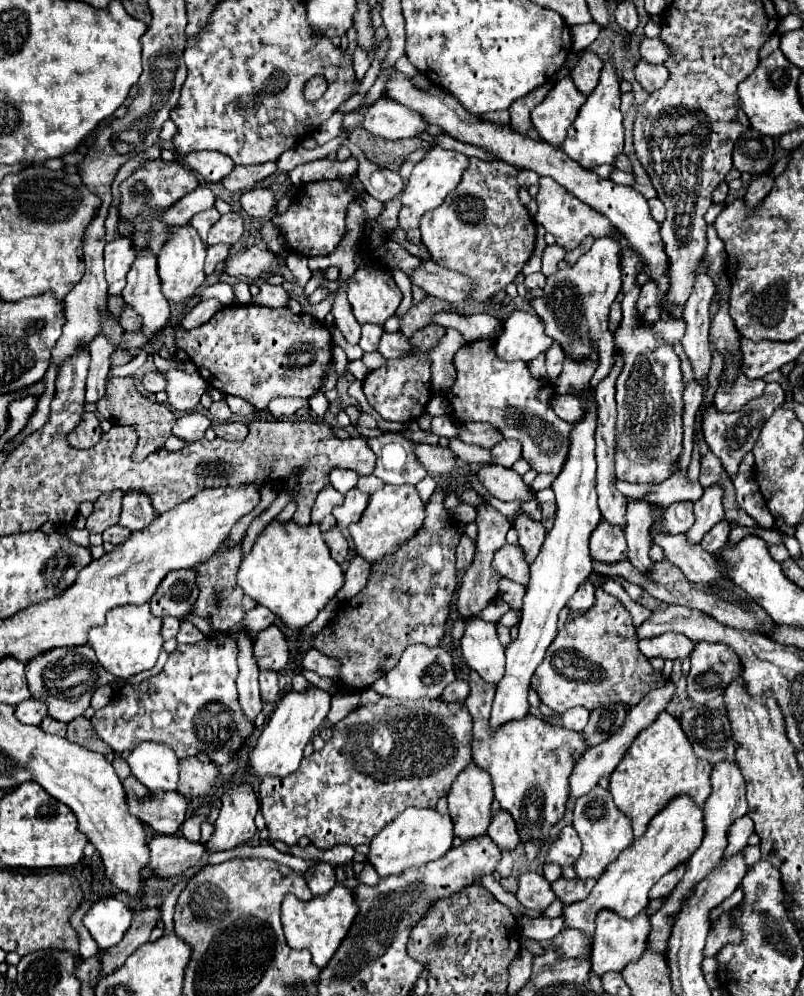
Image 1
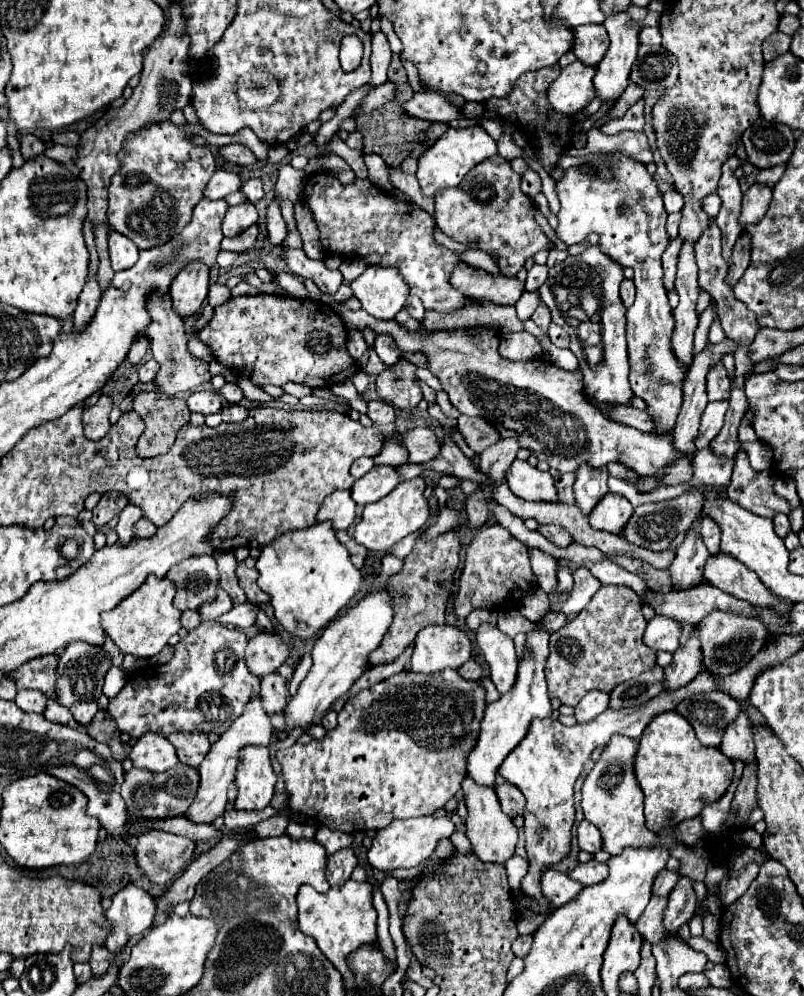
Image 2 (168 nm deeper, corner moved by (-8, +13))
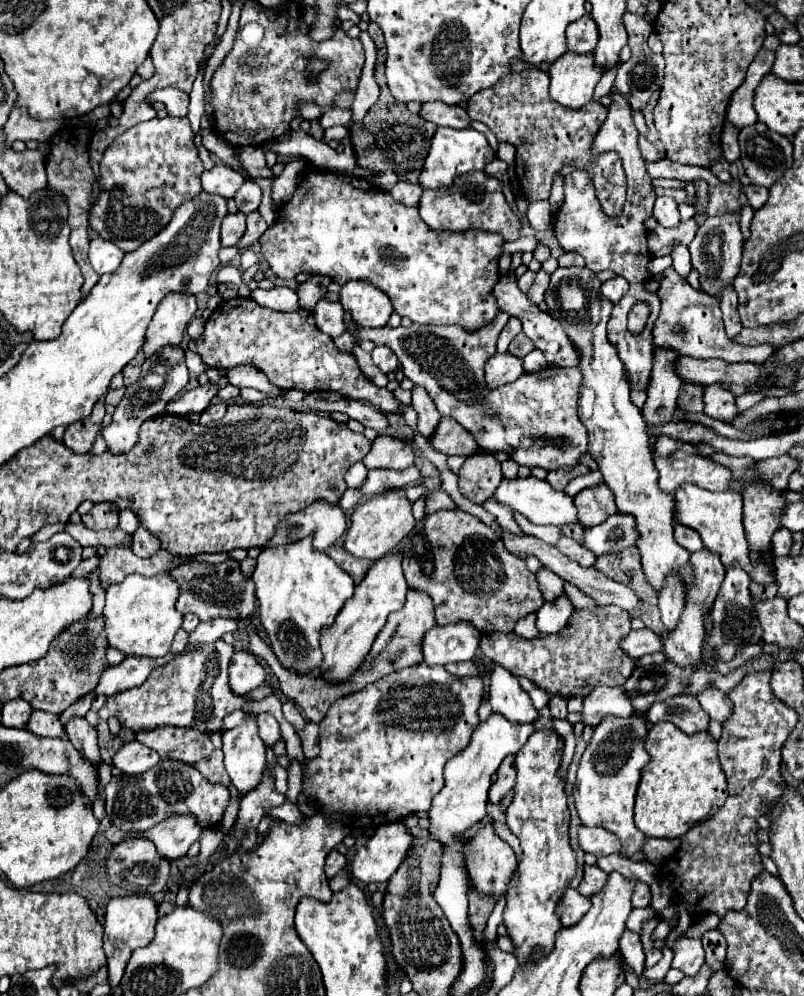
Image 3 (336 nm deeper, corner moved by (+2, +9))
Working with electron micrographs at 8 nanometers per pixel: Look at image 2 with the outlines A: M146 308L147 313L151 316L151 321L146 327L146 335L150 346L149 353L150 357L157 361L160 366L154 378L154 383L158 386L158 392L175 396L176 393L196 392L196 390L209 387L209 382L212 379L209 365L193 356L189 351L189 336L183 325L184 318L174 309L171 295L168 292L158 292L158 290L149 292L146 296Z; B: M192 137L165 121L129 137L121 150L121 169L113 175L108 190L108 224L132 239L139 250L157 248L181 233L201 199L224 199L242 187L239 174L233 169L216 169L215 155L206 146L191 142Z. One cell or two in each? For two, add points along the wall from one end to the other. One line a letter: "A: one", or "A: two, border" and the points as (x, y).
A: one
B: two, border (216, 170), (212, 173), (202, 190), (204, 197)

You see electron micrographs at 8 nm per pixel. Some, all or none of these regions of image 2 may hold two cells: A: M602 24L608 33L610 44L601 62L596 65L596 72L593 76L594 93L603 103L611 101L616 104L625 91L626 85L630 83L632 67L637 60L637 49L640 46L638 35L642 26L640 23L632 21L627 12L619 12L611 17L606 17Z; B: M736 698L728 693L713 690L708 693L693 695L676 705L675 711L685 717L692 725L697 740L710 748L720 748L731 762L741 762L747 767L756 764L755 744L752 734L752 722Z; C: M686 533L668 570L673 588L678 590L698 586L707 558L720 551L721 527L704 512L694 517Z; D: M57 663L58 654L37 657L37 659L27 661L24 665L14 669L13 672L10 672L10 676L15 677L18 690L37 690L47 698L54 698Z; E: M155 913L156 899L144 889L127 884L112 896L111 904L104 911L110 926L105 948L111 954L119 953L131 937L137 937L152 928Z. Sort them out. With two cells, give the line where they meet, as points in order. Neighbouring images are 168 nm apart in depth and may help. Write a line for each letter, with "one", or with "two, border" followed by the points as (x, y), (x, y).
A: one
B: two, border (743, 709), (725, 729), (720, 741), (720, 747)
C: two, border (707, 518), (700, 523), (699, 534), (705, 542), (705, 548), (711, 554)
D: one
E: one

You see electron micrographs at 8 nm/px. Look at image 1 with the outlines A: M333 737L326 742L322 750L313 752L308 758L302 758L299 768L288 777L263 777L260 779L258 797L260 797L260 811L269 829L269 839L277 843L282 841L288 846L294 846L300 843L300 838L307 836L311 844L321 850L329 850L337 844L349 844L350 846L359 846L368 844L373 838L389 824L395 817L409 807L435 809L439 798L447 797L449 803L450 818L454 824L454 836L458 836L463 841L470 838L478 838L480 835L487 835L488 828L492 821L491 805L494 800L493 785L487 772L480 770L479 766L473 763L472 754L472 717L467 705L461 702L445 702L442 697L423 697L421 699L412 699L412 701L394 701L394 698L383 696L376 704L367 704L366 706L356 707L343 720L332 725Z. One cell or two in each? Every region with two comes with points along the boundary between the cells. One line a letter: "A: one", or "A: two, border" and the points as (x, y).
A: two, border (471, 760), (452, 782), (446, 796)

